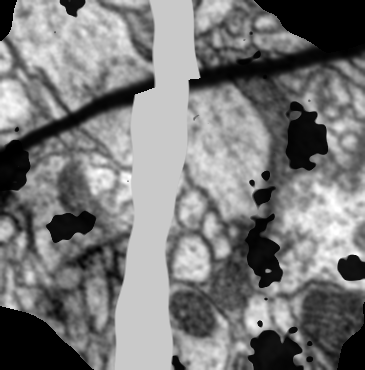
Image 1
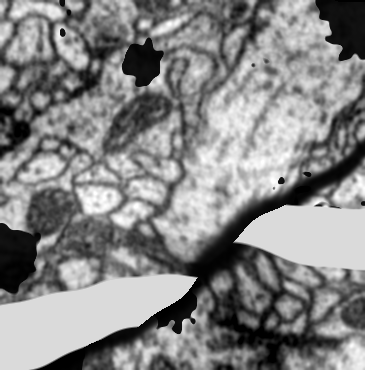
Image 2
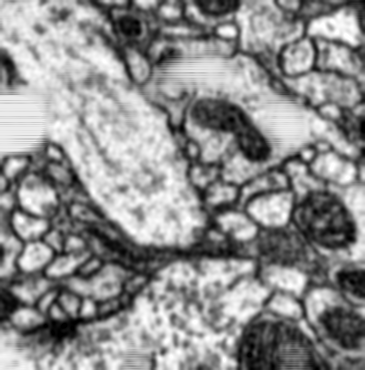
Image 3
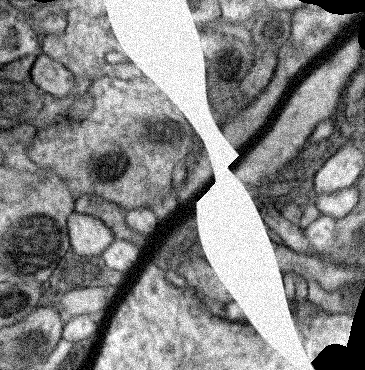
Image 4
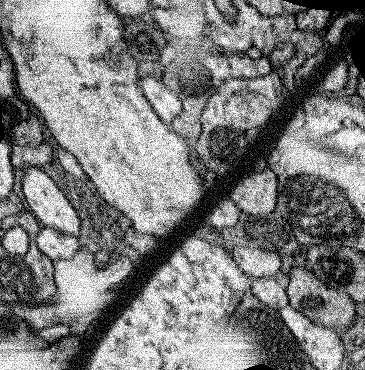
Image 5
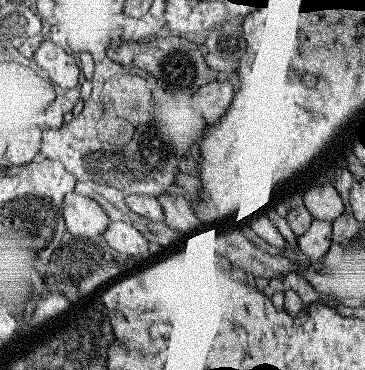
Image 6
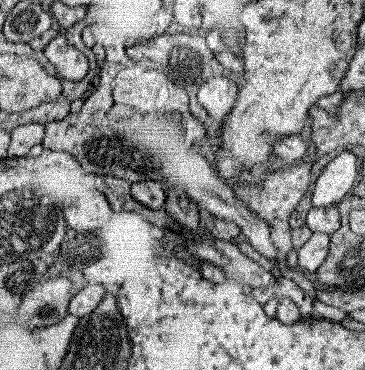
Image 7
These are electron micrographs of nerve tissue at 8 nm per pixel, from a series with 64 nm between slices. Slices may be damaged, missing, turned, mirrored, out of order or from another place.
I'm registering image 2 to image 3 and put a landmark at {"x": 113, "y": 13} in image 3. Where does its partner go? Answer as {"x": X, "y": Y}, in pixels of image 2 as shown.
{"x": 253, "y": 1}

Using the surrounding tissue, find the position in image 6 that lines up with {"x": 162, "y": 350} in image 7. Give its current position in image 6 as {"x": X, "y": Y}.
{"x": 148, "y": 338}

